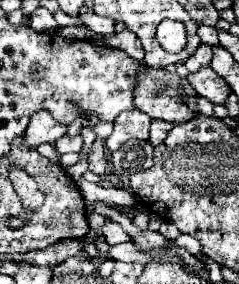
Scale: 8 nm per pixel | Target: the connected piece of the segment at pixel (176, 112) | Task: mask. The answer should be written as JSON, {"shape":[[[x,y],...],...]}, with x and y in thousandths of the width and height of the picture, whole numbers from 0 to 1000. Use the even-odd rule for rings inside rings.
{"shape":[[[598,236],[573,264],[556,363],[565,384],[598,391],[632,419],[682,419],[724,440],[766,440],[808,412],[824,412],[824,320],[808,313],[782,271],[749,271],[741,257],[707,257],[699,243]]]}

